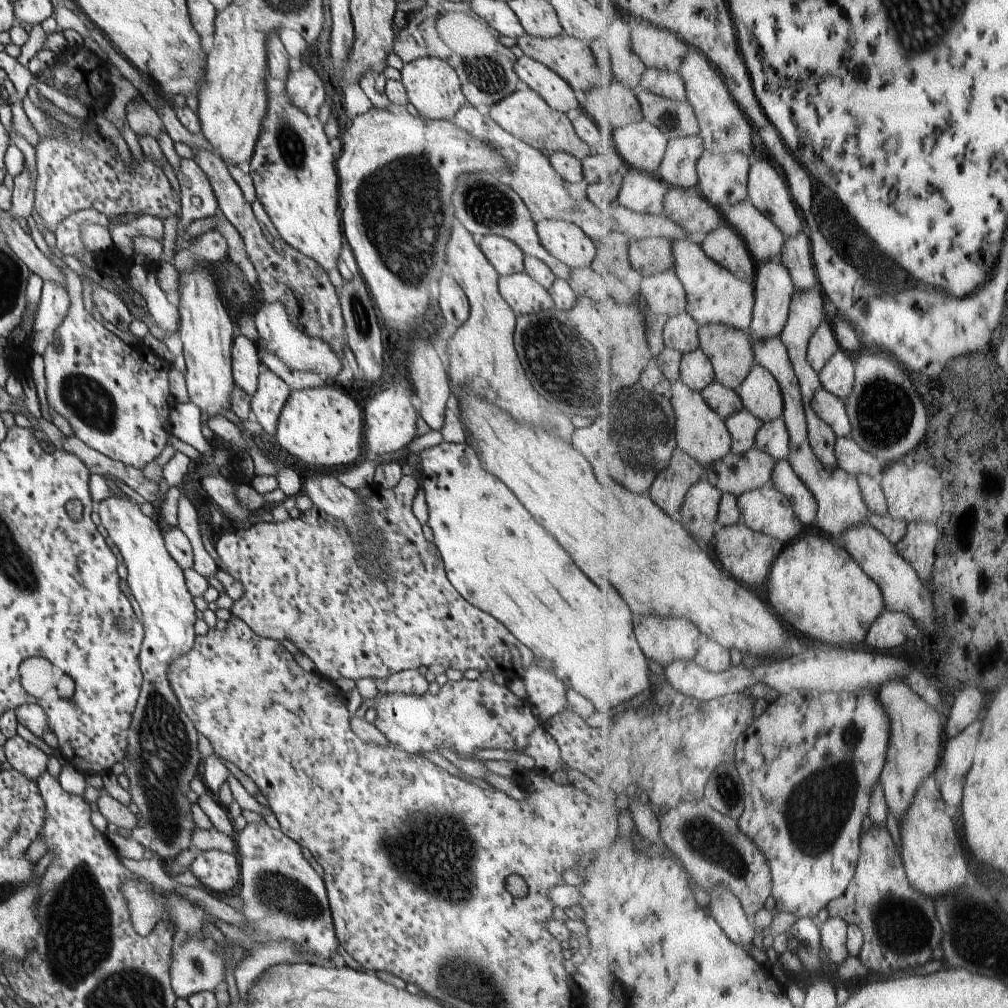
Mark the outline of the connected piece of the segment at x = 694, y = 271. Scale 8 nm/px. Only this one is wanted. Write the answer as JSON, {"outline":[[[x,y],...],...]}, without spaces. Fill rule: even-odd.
{"outline":[[[690,239],[675,242],[675,253],[677,271],[689,292],[690,314],[693,314],[702,325],[720,323],[751,330],[757,305],[756,286],[714,260],[702,244]]]}

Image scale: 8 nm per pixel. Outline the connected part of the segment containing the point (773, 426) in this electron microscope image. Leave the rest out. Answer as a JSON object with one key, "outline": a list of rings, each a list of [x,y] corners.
{"outline":[[[784,416],[762,427],[757,436],[757,446],[774,455],[779,461],[791,457],[792,435]]]}

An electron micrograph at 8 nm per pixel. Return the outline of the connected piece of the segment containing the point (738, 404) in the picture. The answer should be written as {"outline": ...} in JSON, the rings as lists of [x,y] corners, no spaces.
{"outline":[[[714,381],[708,388],[703,390],[706,400],[725,419],[742,412],[747,408],[744,398],[740,392],[726,386],[722,381]]]}

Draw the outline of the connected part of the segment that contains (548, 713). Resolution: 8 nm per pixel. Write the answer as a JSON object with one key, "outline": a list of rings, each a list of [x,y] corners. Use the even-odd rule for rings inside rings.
{"outline":[[[532,664],[522,679],[524,696],[532,703],[540,724],[546,724],[554,715],[567,710],[567,697],[571,692],[554,673]]]}

